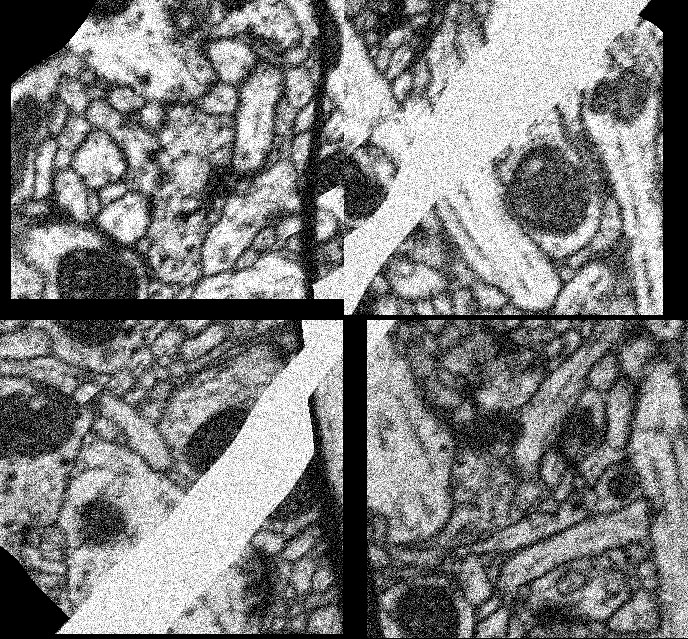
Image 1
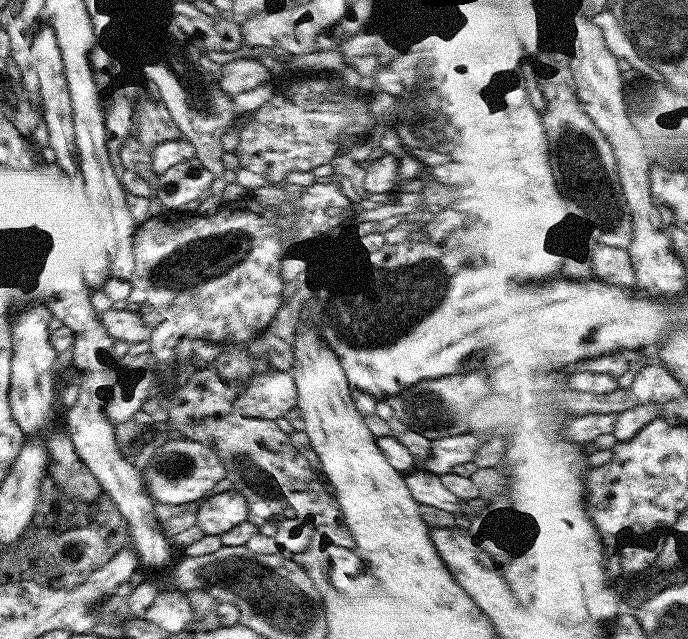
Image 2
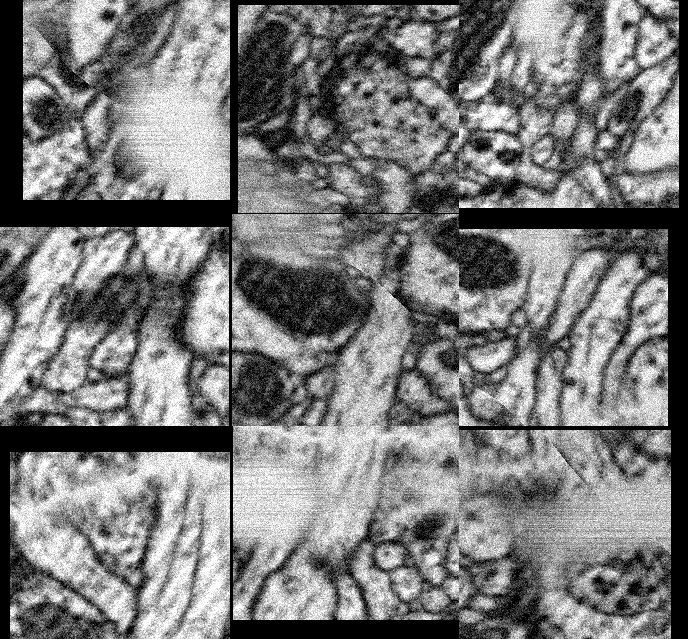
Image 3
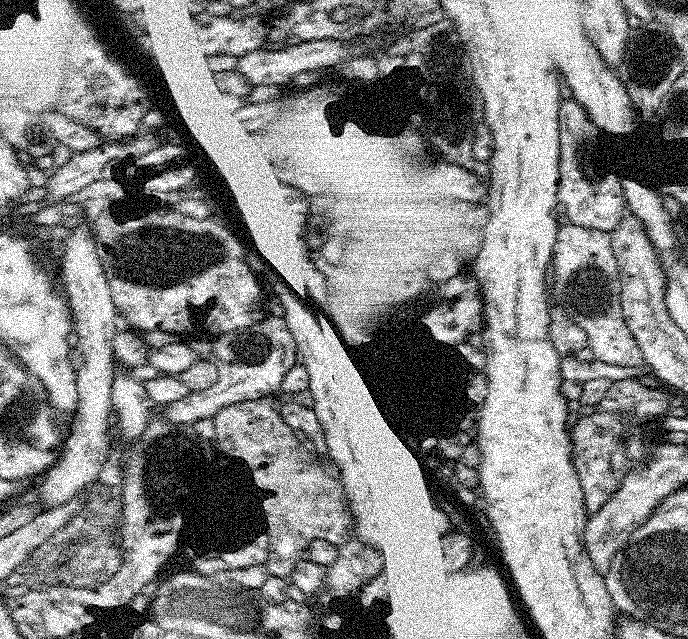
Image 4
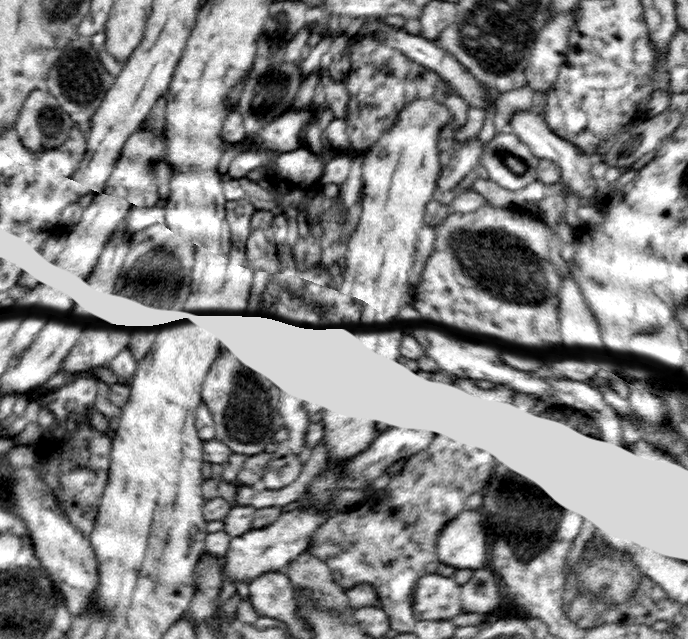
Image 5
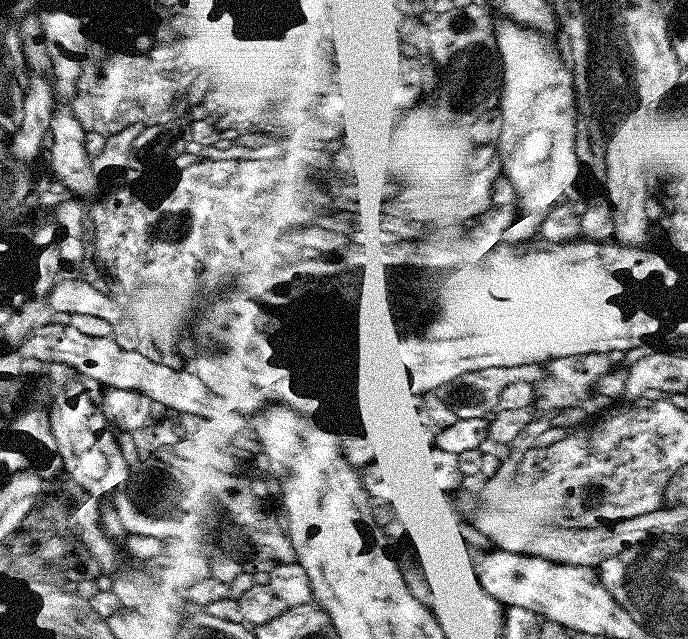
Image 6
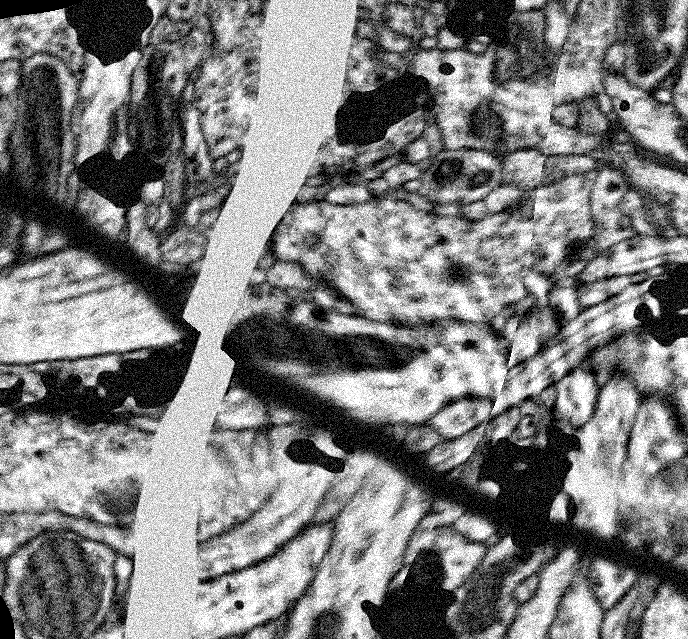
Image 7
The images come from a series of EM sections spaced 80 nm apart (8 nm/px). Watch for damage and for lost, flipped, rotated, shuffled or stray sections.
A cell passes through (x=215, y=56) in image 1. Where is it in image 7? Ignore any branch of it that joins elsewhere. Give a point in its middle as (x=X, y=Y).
(x=431, y=566)

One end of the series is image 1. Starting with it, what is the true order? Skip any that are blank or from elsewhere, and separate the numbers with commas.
1, 5, 4, 3, 2, 6, 7

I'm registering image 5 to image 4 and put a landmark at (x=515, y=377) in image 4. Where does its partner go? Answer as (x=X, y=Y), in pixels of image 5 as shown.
(x=174, y=393)

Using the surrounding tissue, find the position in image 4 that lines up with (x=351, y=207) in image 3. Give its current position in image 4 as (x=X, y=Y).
(x=318, y=243)

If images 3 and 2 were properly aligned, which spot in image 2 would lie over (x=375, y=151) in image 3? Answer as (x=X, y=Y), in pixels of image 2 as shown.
(x=303, y=171)

